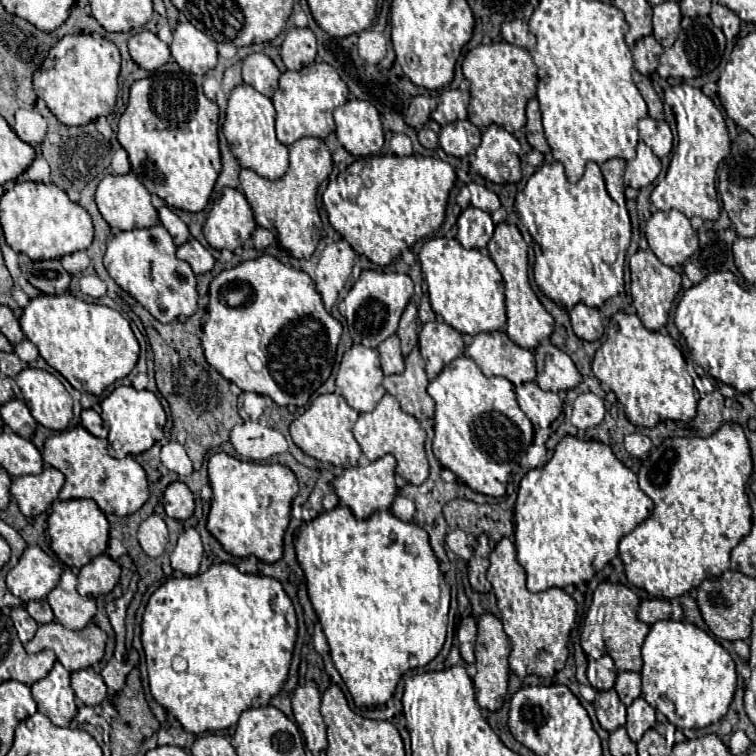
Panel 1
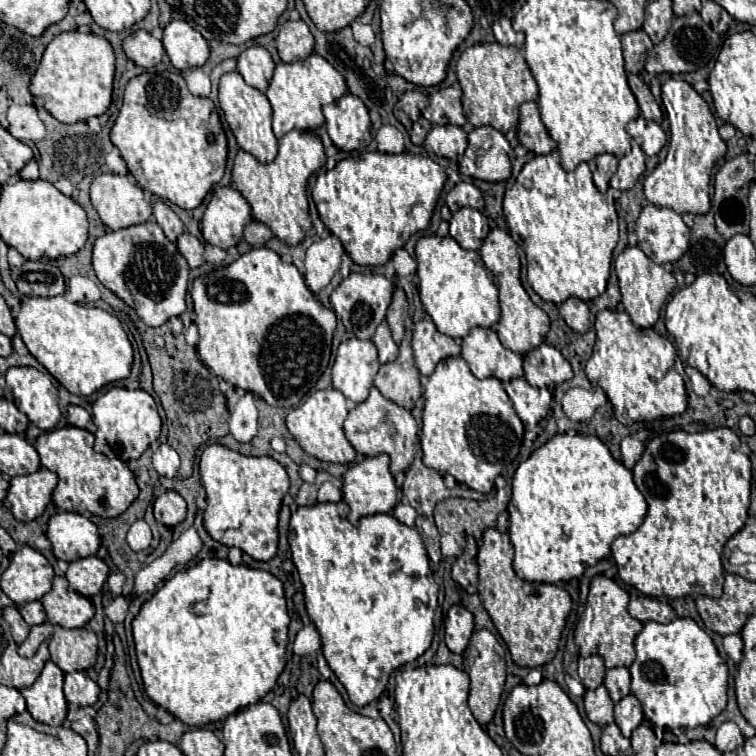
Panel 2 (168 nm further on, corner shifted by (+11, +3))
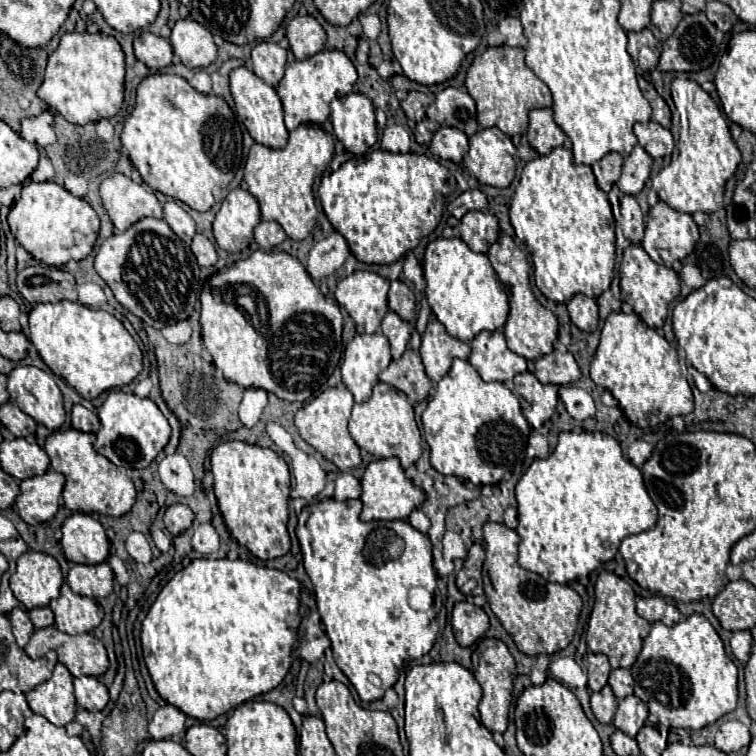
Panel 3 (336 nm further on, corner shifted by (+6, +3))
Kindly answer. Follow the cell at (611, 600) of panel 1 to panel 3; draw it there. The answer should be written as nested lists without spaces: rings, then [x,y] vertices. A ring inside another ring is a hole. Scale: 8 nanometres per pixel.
[[[601,572],[595,584],[595,606],[587,626],[587,646],[591,652],[605,654],[611,668],[631,668],[637,654],[641,652],[643,640],[647,638],[651,624],[635,612],[635,592],[629,582],[615,576],[613,572]]]

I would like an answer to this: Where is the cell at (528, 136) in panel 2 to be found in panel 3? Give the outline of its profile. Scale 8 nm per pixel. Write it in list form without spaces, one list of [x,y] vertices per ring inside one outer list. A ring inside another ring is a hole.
[[[535,108],[529,112],[529,132],[527,132],[529,144],[539,154],[549,154],[551,150],[563,146],[571,148],[571,140],[567,134],[555,124],[553,110],[551,108]]]

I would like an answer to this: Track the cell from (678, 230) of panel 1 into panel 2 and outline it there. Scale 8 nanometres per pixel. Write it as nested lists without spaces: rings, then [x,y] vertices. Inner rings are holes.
[[[644,206],[636,220],[638,246],[656,264],[676,262],[690,246],[690,228],[682,216],[668,208]]]

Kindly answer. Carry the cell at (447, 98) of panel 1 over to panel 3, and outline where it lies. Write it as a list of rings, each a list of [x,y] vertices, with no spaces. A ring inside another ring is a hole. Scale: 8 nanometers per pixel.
[[[445,88],[437,94],[435,102],[427,108],[427,116],[441,126],[453,126],[463,130],[467,136],[479,130],[475,100],[465,88]]]

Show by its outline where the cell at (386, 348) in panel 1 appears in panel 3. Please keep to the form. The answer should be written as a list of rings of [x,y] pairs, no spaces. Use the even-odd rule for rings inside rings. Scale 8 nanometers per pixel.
[[[389,310],[387,316],[383,318],[381,332],[389,338],[391,356],[393,356],[395,360],[399,360],[401,354],[405,352],[405,348],[407,348],[407,342],[409,342],[409,322],[401,320],[401,318],[397,316],[397,312]]]

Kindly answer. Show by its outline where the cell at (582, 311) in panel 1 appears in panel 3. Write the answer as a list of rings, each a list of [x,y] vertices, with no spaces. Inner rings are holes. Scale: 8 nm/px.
[[[573,296],[567,302],[567,310],[571,316],[571,322],[581,328],[583,332],[593,332],[599,324],[599,310],[597,310],[597,300],[587,298],[587,296]]]

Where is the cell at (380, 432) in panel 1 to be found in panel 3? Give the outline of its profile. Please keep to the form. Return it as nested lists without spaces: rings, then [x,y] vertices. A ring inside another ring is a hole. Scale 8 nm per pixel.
[[[379,382],[373,388],[373,396],[365,404],[355,404],[349,418],[349,434],[355,444],[373,454],[375,458],[391,458],[397,456],[403,468],[409,468],[421,456],[421,432],[417,428],[413,406],[405,392]]]

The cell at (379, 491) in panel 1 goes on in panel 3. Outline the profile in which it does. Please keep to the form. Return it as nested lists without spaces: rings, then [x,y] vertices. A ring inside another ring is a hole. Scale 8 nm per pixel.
[[[383,458],[383,460],[373,460],[363,478],[361,478],[363,494],[363,512],[361,520],[407,520],[413,510],[417,510],[425,502],[425,492],[417,488],[409,478],[405,478],[405,470],[401,468],[397,458]]]

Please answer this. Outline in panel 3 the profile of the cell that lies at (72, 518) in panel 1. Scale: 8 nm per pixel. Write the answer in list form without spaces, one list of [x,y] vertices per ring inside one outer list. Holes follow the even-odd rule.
[[[73,514],[61,526],[65,558],[77,564],[101,564],[109,558],[105,528],[89,514]]]

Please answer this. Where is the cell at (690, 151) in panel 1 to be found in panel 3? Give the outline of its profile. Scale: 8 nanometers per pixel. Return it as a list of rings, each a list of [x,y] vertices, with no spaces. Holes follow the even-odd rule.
[[[676,77],[671,84],[671,96],[680,115],[679,142],[672,153],[669,166],[651,179],[652,187],[658,197],[677,212],[717,212],[723,208],[725,184],[741,162],[739,148],[729,134],[719,106],[697,82]]]

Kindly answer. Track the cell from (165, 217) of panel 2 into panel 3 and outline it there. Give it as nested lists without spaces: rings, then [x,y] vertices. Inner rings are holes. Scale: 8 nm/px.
[[[169,200],[165,206],[163,206],[163,212],[165,212],[165,222],[171,226],[171,230],[187,244],[191,244],[193,236],[195,236],[195,220],[175,202],[175,200]]]

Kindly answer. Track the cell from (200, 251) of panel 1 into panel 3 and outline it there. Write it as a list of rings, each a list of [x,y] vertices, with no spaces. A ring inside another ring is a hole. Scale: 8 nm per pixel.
[[[197,232],[193,242],[191,242],[191,250],[199,262],[199,266],[213,266],[217,262],[217,252],[215,252],[215,246],[201,234]]]

